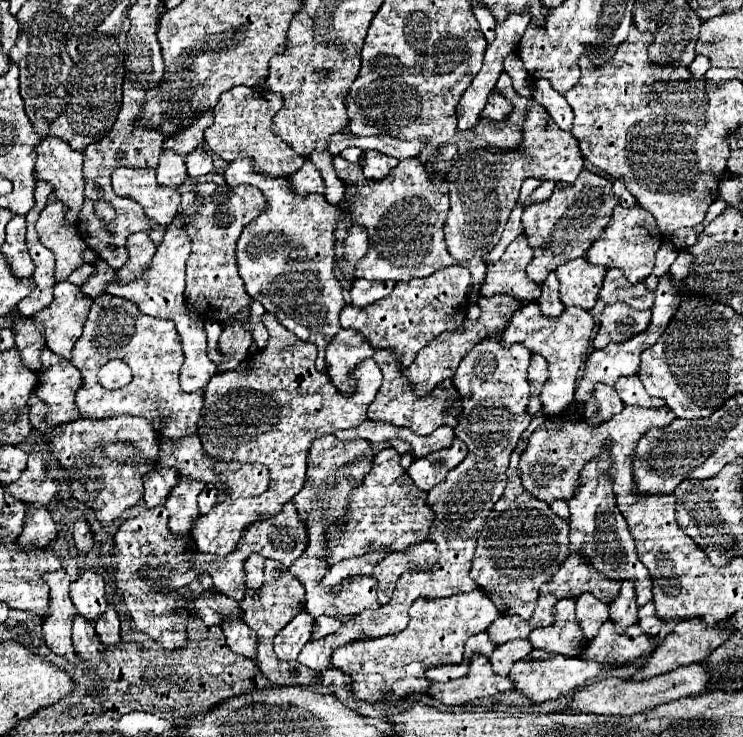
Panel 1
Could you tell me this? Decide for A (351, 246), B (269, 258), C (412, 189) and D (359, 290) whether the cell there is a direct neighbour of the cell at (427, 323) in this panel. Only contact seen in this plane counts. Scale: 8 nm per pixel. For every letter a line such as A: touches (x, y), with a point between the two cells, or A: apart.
A: apart
B: touches (339, 315)
C: touches (423, 277)
D: touches (374, 301)

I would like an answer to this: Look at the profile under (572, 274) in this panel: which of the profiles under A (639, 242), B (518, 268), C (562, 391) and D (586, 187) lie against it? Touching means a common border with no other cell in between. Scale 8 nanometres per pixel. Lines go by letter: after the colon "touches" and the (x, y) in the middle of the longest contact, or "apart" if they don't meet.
A: touches (594, 263)
B: apart
C: touches (578, 307)
D: touches (568, 261)

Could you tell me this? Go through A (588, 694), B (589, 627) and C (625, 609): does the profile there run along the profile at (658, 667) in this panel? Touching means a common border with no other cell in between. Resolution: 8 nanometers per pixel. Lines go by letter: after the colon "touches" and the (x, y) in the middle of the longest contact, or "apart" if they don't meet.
A: touches (667, 672)
B: apart
C: apart

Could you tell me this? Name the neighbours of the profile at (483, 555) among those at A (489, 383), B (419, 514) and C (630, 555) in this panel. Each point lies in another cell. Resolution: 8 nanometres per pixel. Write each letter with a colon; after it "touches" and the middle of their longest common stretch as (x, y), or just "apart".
A: touches (485, 522)
B: apart
C: touches (568, 538)

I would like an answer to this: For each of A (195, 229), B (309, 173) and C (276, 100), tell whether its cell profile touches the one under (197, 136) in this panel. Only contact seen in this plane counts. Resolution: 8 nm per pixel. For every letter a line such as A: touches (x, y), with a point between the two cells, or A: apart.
A: apart
B: apart
C: touches (208, 127)

